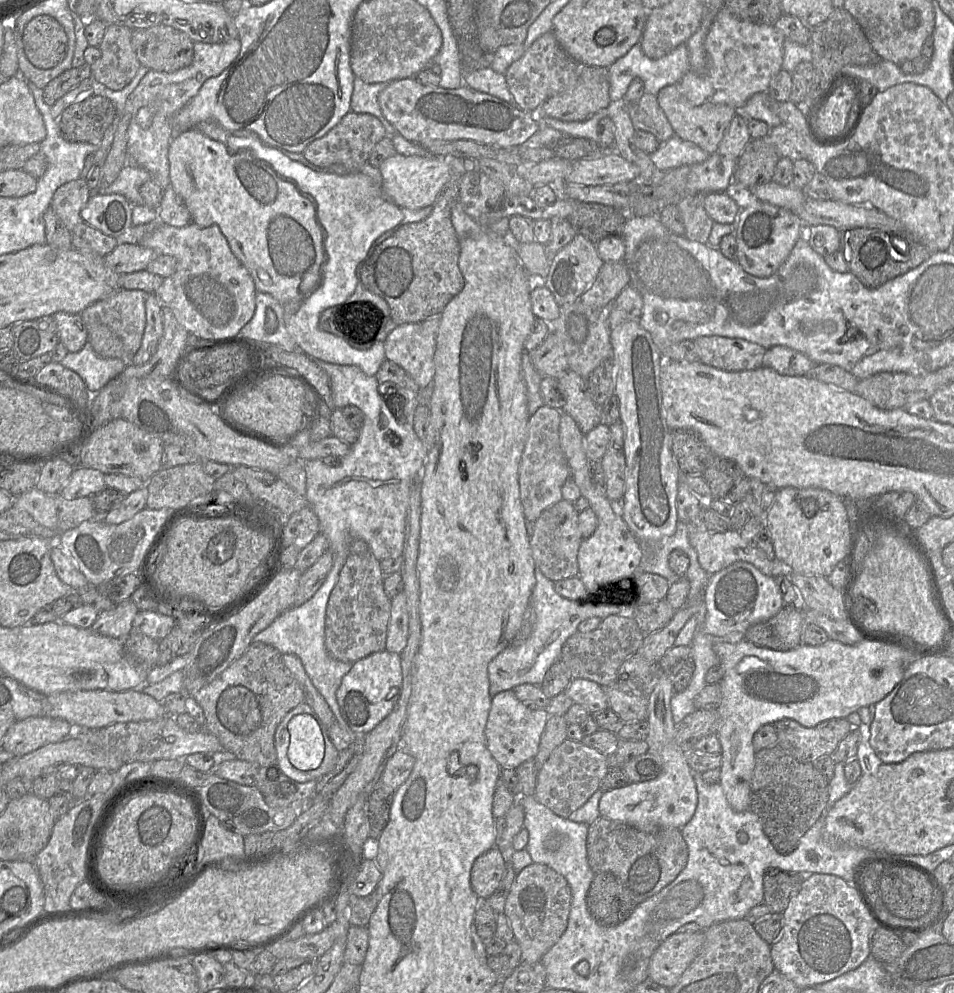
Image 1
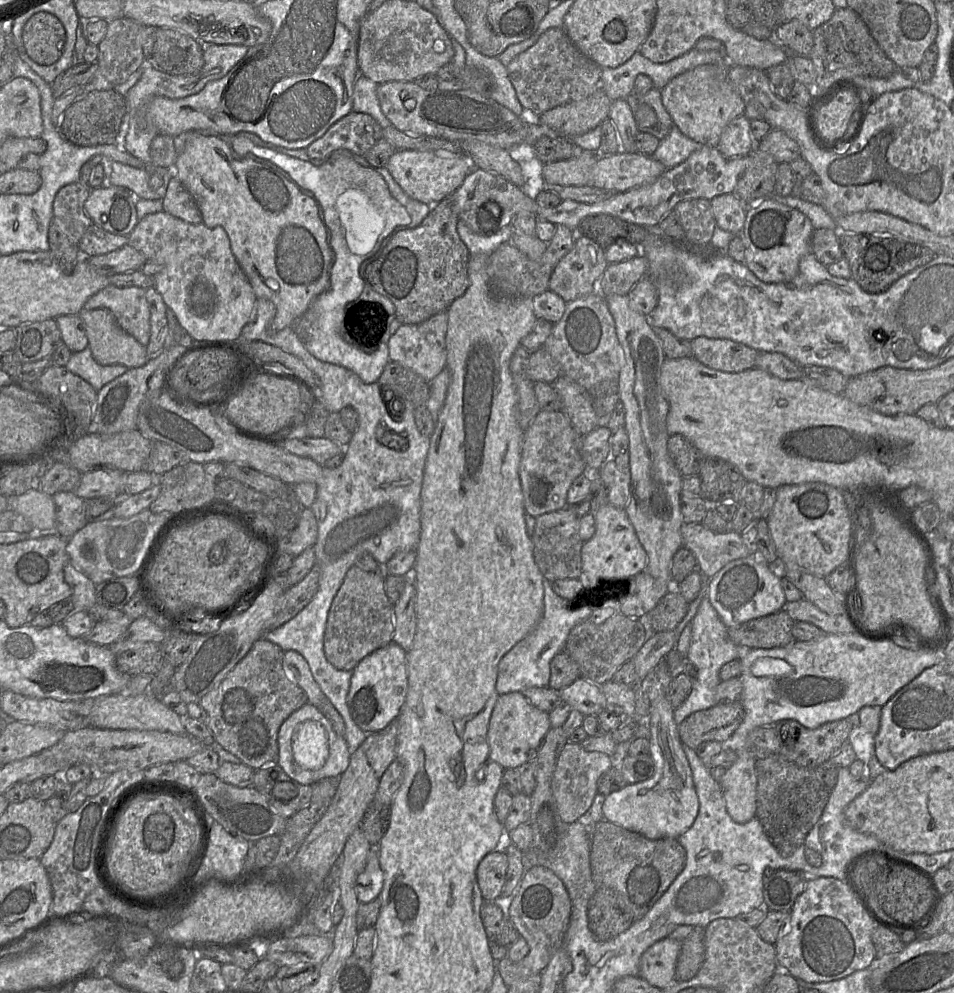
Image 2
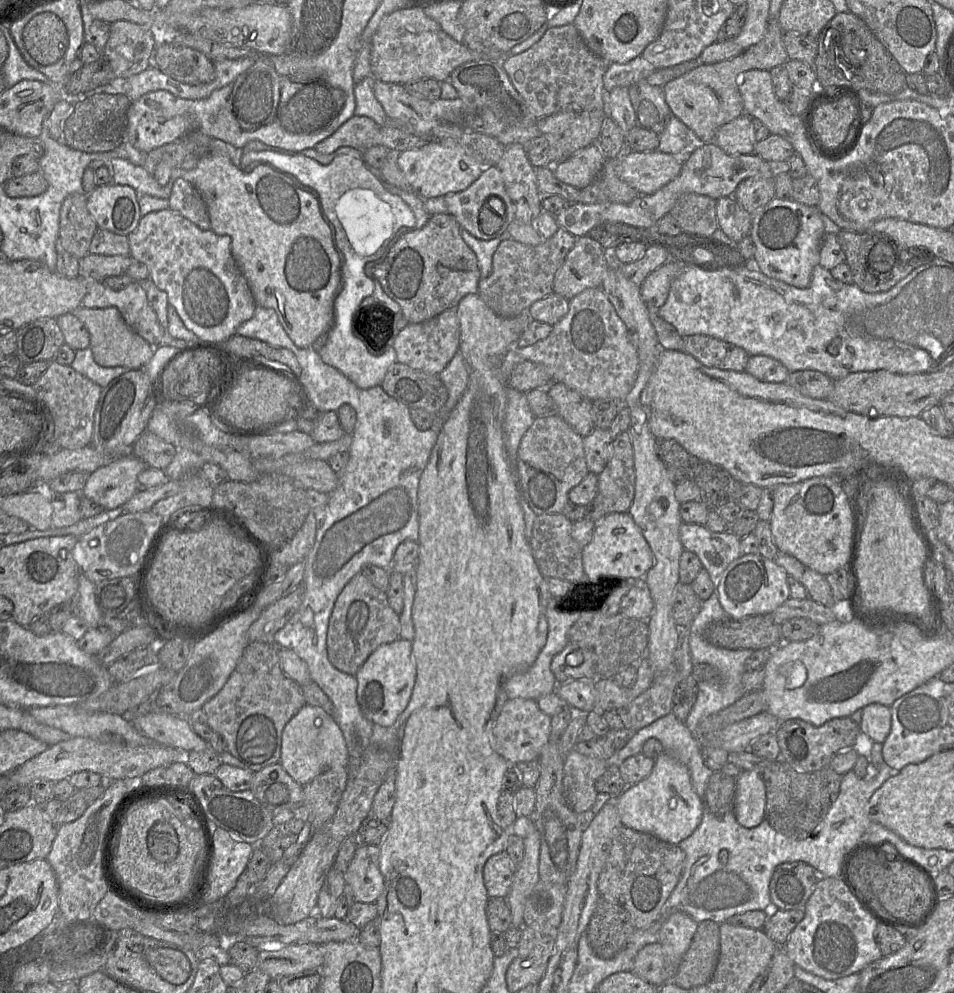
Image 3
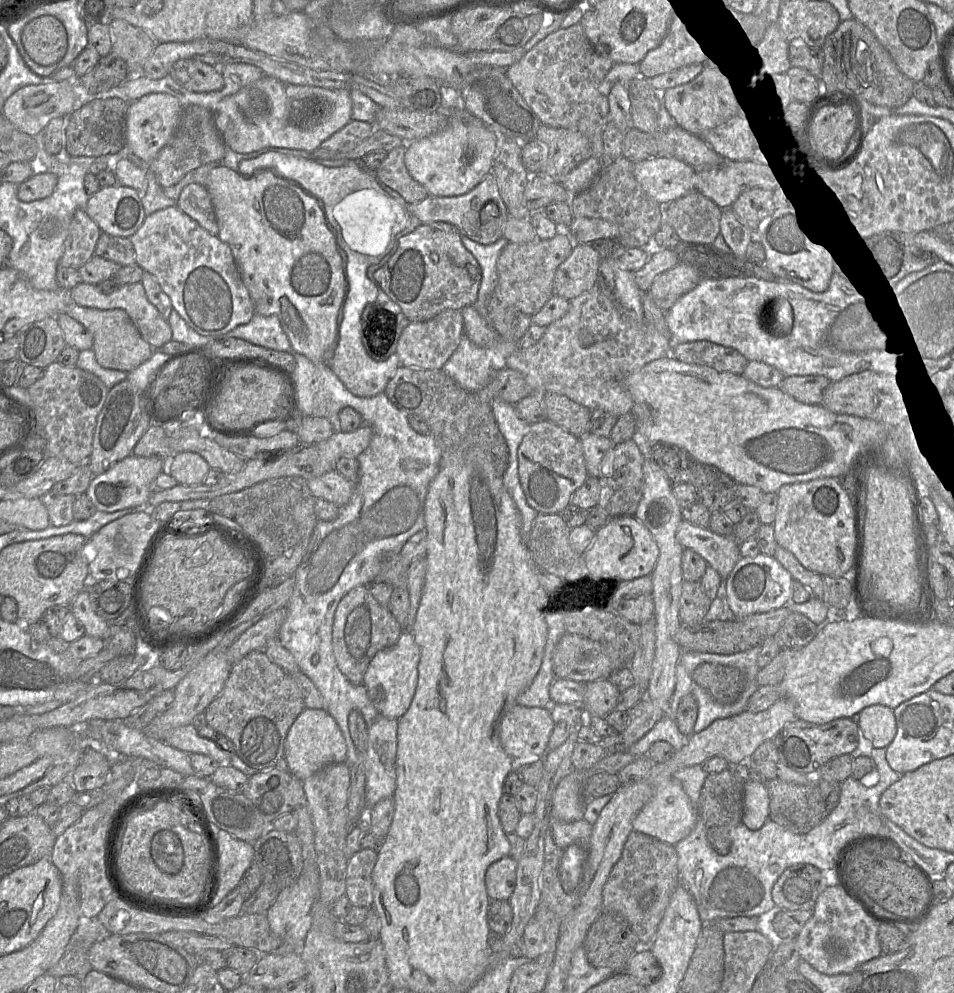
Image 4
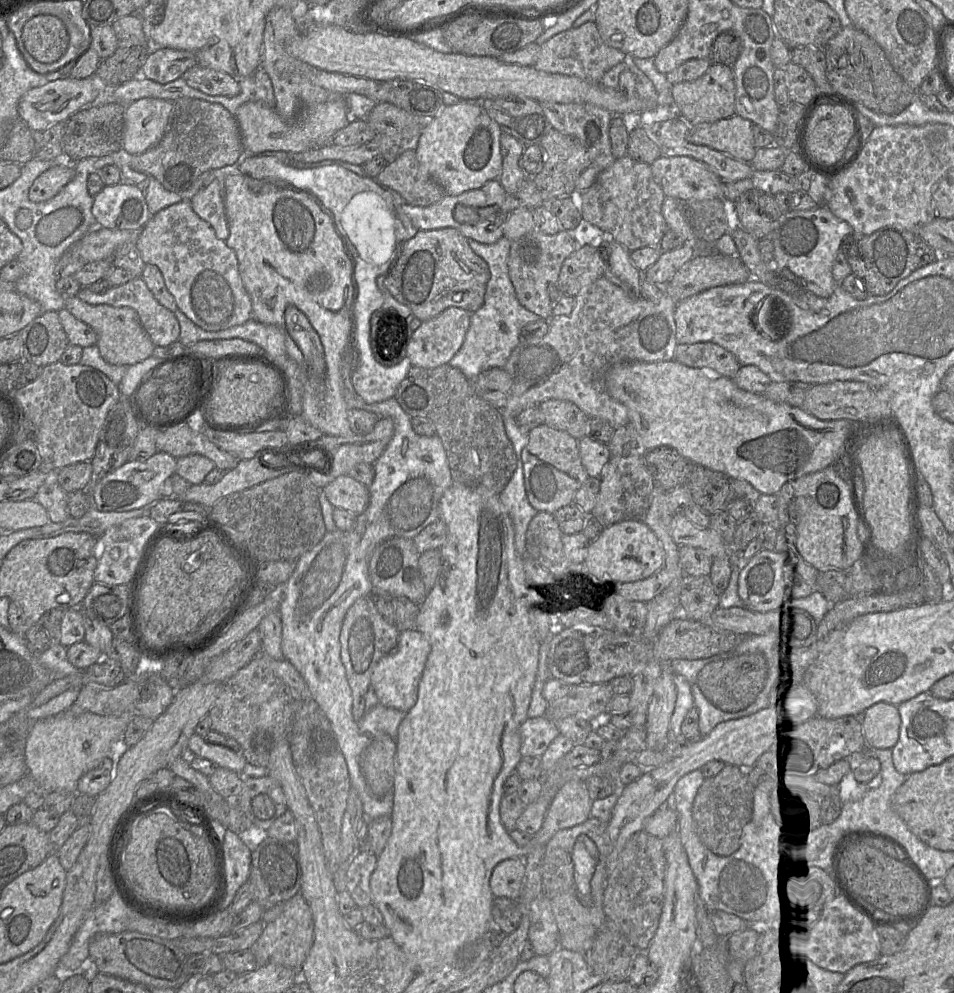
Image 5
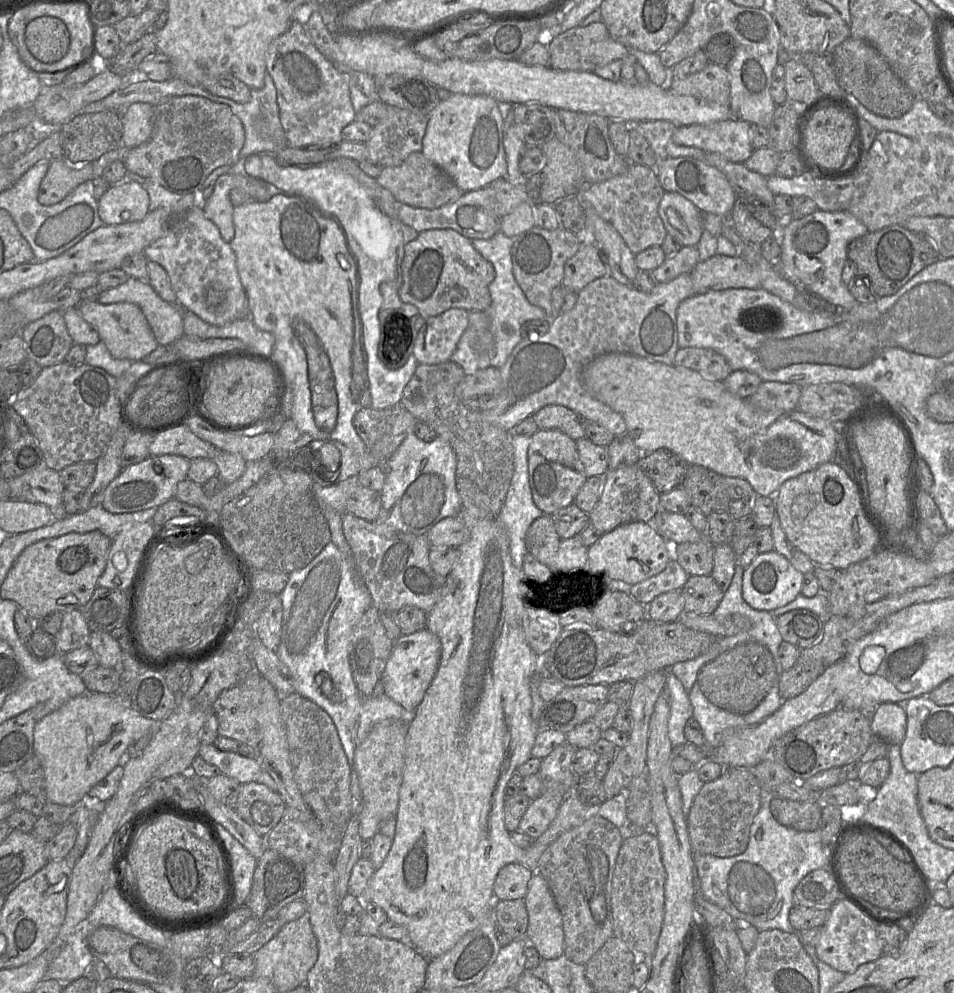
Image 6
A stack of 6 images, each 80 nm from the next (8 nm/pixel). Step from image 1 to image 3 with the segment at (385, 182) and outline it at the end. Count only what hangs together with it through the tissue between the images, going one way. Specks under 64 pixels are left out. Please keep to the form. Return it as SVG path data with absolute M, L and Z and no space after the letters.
M431 142L419 148L400 152L397 164L414 193L422 199L460 192L481 175L486 166L470 148L456 142Z

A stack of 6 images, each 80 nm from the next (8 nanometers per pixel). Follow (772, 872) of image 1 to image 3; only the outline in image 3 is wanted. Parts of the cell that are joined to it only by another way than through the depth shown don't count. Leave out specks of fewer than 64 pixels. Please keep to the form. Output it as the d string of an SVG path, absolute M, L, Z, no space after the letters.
M805 862L778 865L769 883L771 903L780 910L804 909L818 879L819 872Z

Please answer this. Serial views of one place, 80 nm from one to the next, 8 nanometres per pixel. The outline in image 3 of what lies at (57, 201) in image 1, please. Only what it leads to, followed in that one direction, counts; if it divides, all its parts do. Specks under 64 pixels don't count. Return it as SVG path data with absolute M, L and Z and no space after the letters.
M86 193L68 195L60 210L59 240L79 260L89 254L89 246L97 224L87 210Z

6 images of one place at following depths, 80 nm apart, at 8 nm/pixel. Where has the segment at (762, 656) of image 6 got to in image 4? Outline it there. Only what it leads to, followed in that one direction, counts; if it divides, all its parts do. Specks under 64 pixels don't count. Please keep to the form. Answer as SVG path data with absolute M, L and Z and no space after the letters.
M755 657L751 675L747 675L747 669L737 665L702 663L692 673L693 684L705 690L720 705L734 704L738 709L745 709L750 697L759 688L757 659Z

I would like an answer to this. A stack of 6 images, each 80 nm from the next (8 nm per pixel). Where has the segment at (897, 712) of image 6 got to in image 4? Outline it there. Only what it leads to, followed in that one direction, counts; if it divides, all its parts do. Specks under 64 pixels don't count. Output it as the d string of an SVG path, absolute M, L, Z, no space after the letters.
M873 704L861 710L858 723L860 732L874 748L887 748L897 732L893 709Z

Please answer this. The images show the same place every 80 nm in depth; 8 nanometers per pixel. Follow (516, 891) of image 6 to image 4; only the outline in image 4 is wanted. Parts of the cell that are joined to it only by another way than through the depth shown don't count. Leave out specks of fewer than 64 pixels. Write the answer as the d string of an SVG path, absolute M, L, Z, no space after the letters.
M510 856L492 863L485 873L490 900L509 900L516 886L518 863Z

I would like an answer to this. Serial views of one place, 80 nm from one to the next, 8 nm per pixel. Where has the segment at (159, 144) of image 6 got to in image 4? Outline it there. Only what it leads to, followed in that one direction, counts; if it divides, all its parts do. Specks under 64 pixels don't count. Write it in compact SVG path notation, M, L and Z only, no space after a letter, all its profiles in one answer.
M198 105L183 108L177 128L170 141L147 164L163 188L178 183L188 172L209 163L221 163L226 145L214 122L214 113Z

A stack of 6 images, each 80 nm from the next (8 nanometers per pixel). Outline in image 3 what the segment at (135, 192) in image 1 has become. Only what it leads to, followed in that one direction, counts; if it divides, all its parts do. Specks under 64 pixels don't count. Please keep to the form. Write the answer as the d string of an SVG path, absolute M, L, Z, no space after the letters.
M112 159L113 179L112 183L117 185L128 185L138 195L149 195L156 198L169 198L173 183L181 178L185 170L175 169L168 183L160 186L153 175L150 175L143 166L136 166L127 159Z

